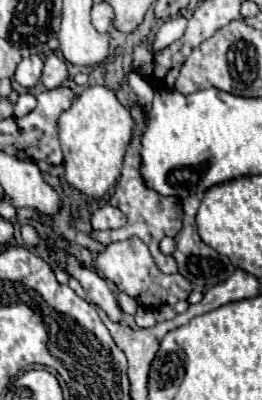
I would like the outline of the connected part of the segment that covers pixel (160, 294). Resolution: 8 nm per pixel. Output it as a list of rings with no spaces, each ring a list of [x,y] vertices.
[[[128,238],[124,242],[108,244],[106,250],[96,258],[96,266],[106,280],[112,280],[122,292],[132,296],[138,306],[150,310],[158,310],[162,304],[174,306],[178,300],[186,300],[192,292],[190,282],[182,274],[160,274],[156,264],[152,262],[148,246],[144,246],[140,238]]]

